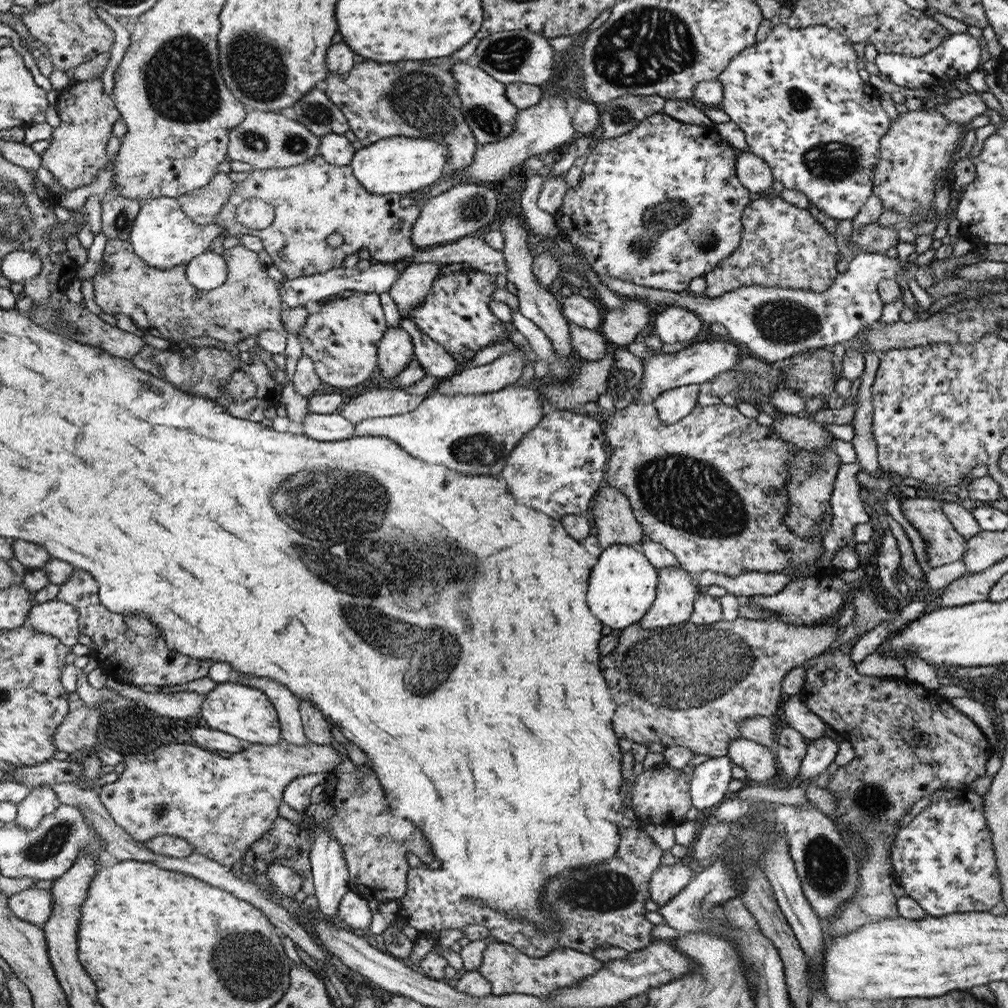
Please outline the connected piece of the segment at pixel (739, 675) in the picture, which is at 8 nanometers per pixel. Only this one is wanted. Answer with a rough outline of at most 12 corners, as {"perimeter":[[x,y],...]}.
{"perimeter":[[740,617],[622,629],[618,738],[727,756],[842,631]]}

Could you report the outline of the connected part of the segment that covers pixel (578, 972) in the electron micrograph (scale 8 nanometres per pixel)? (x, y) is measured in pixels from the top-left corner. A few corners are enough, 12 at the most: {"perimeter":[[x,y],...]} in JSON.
{"perimeter":[[488,943],[480,975],[496,996],[546,999],[605,966],[557,948],[530,957]]}

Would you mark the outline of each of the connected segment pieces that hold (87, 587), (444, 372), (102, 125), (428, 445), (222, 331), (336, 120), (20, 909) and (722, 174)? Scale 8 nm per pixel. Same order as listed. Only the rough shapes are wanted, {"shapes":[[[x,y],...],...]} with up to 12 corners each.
{"shapes":[[[75,567],[55,599],[107,676],[138,687],[186,684],[213,662],[167,645],[149,618],[101,603]],[[412,319],[399,325],[410,334],[414,357],[428,376],[442,380],[458,363]],[[101,78],[69,84],[41,166],[64,188],[106,167],[121,114]],[[519,383],[430,394],[355,436],[430,466],[492,476],[547,412]],[[108,239],[92,279],[106,314],[172,346],[283,332],[280,284],[241,243],[199,291]],[[318,88],[293,108],[319,138],[349,130],[344,113]],[[30,887],[9,897],[14,915],[34,925],[47,922],[51,889]],[[664,112],[594,142],[555,223],[682,292],[729,257],[741,150]]]}

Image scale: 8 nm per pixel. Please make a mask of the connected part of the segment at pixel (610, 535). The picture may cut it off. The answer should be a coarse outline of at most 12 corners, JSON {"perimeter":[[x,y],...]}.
{"perimeter":[[598,489],[592,514],[603,549],[646,538],[628,496]]}

